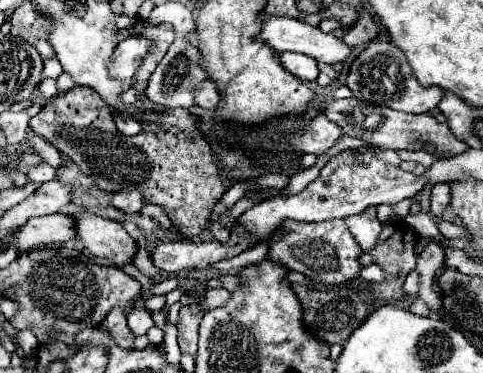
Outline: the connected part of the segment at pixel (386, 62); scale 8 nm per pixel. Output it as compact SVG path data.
M374 41L370 43L352 63L346 85L350 87L352 95L360 101L374 103L374 105L386 105L396 111L404 113L428 113L438 107L444 91L436 87L422 87L414 73L412 67L406 61L406 55L402 49L398 49L394 43L388 41Z

